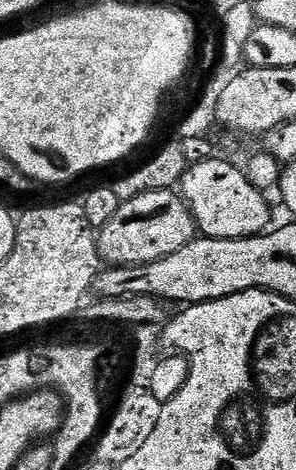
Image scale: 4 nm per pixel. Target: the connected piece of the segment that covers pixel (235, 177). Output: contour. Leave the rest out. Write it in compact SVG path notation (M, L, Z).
M213 158L189 165L182 175L180 195L185 207L194 215L197 231L202 236L235 240L263 235L271 227L267 197L248 182L241 167L236 168L226 160Z

